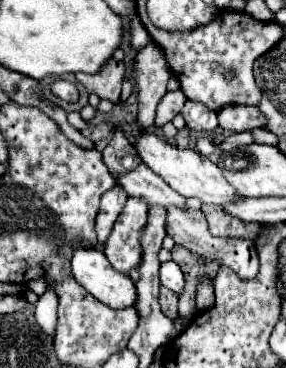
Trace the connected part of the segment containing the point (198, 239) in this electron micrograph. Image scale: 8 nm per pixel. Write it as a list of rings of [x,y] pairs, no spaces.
[[[170,207],[168,217],[166,217],[166,233],[182,247],[196,251],[208,259],[216,259],[222,265],[230,267],[240,279],[254,279],[258,275],[258,255],[254,249],[254,243],[250,239],[236,239],[236,237],[214,237],[208,231],[206,217],[200,209],[178,209]]]

